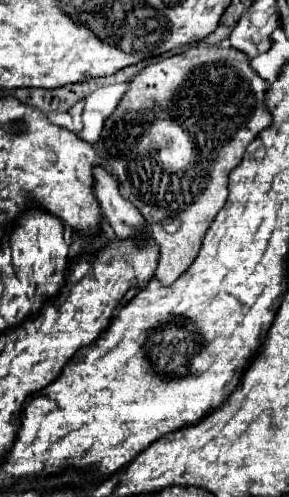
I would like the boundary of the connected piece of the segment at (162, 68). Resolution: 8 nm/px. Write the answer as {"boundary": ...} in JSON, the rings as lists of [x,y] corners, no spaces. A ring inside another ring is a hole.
{"boundary":[[[192,47],[180,55],[162,59],[158,63],[150,63],[146,65],[138,75],[132,77],[124,97],[120,99],[118,107],[114,109],[114,113],[108,117],[108,121],[104,123],[102,135],[96,143],[96,151],[98,155],[108,161],[108,165],[116,171],[118,181],[120,181],[120,191],[122,197],[126,193],[126,199],[144,215],[144,219],[148,221],[148,233],[152,235],[152,239],[158,243],[160,247],[160,259],[158,259],[158,269],[156,269],[156,279],[162,285],[172,285],[196,259],[202,239],[210,227],[210,223],[214,221],[214,217],[218,215],[218,211],[224,207],[226,197],[228,197],[228,175],[230,171],[242,161],[246,147],[250,145],[250,141],[254,141],[258,137],[258,133],[262,129],[266,129],[272,123],[272,115],[266,109],[266,91],[268,91],[268,83],[250,67],[250,57],[244,55],[242,51],[236,49],[222,49],[222,47]]]}

